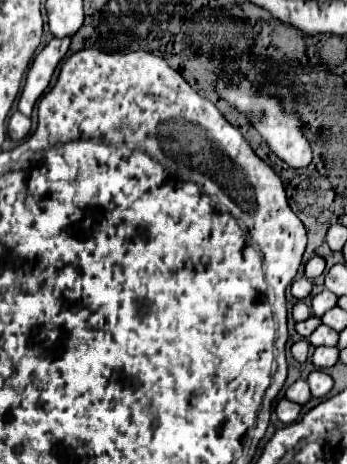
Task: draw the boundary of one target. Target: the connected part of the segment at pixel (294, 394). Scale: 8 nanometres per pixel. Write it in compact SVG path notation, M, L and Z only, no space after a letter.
M303 379L295 381L295 383L285 391L285 397L291 399L291 401L295 401L295 403L299 403L299 405L305 405L305 403L311 399L307 381L303 381Z

